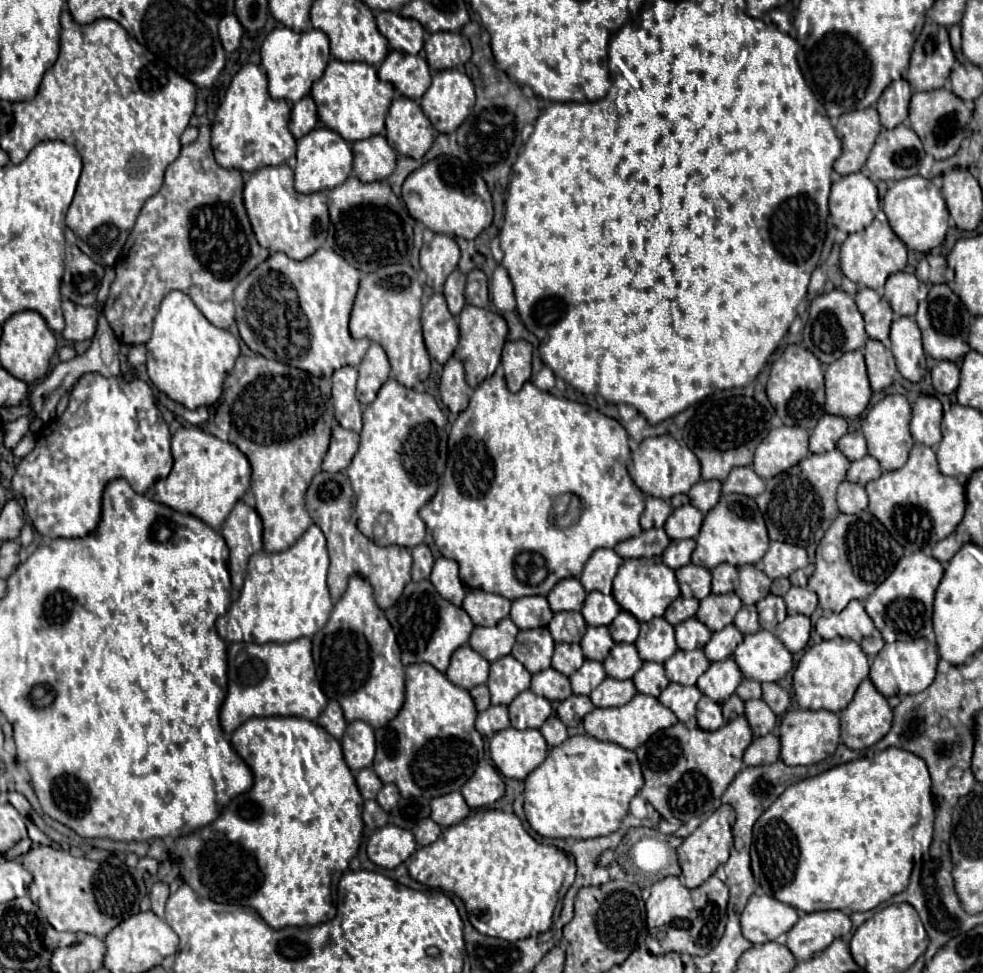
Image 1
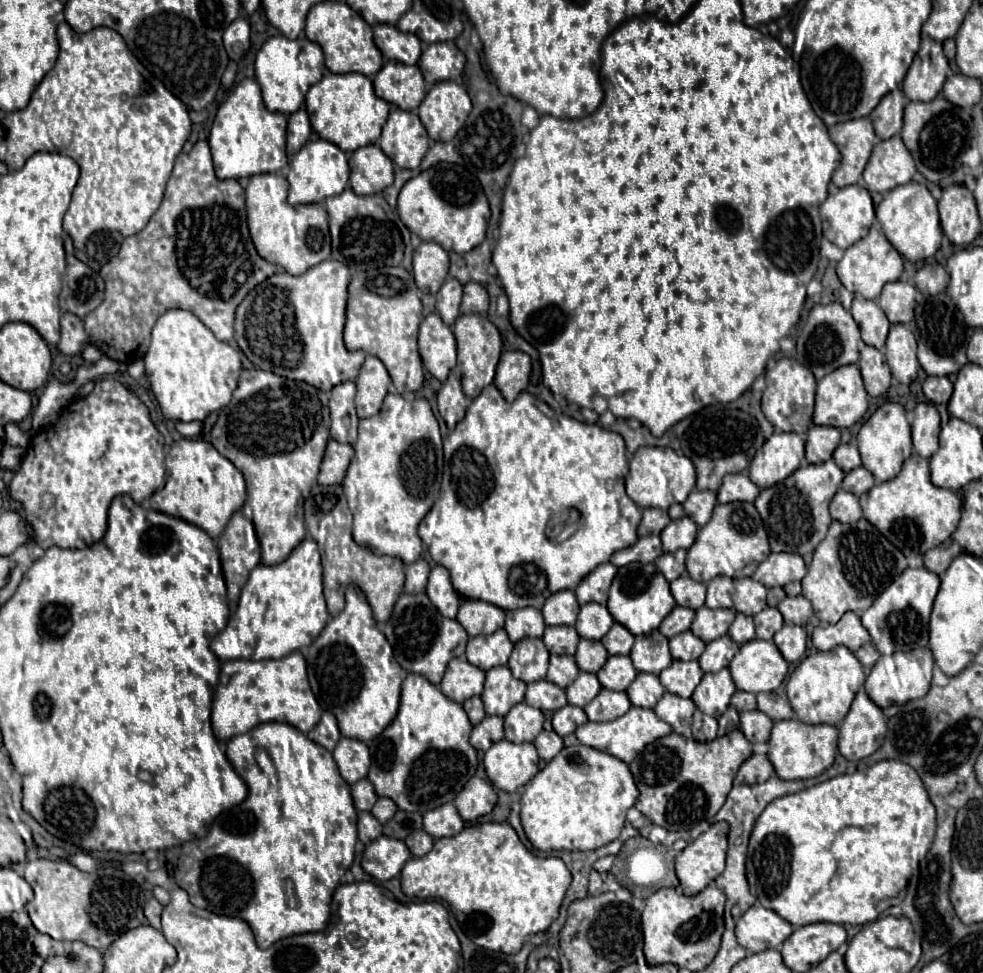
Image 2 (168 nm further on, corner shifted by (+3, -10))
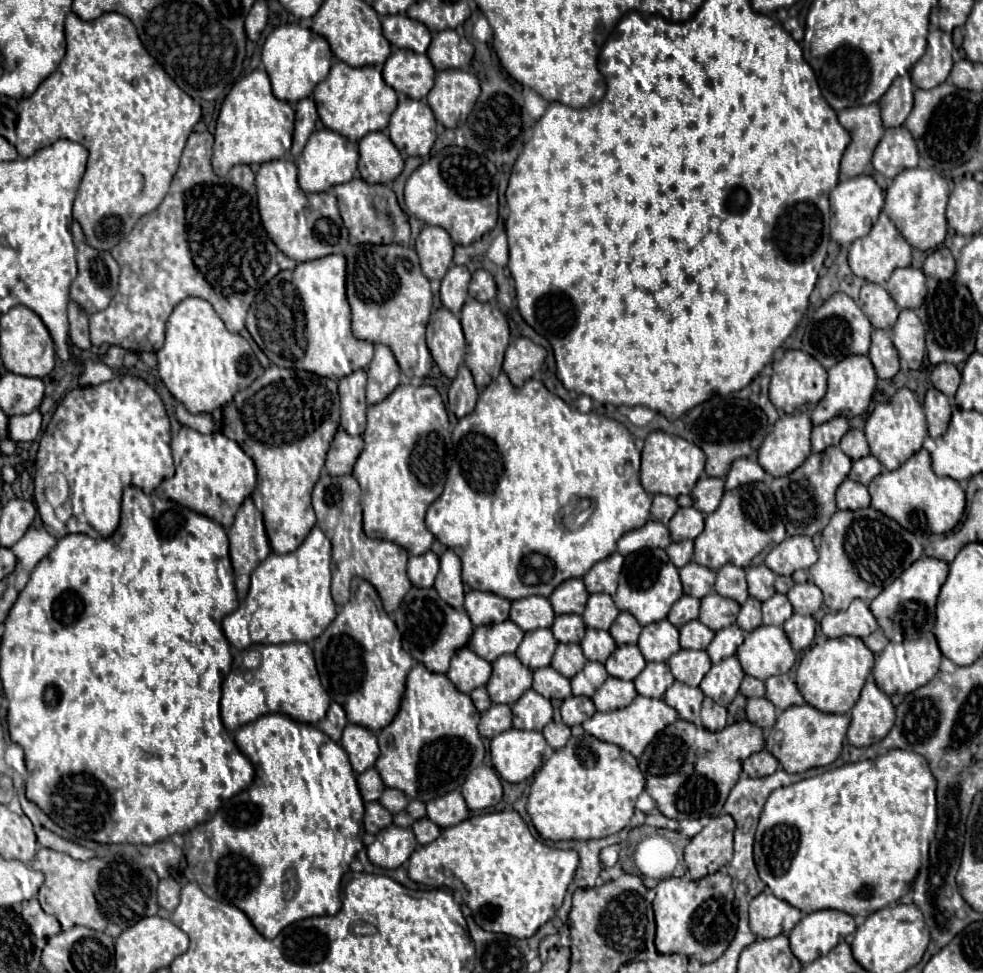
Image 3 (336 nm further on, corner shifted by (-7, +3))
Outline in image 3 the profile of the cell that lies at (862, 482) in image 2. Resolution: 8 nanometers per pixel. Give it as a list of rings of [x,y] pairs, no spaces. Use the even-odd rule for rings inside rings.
[[[869,454],[869,456],[859,458],[859,460],[853,462],[853,468],[851,468],[851,472],[849,472],[849,478],[867,486],[875,476],[879,476],[879,472],[881,472],[879,460]]]

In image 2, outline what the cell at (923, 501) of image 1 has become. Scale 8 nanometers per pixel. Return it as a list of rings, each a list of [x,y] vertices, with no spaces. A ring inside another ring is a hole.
[[[911,455],[895,479],[879,483],[863,493],[859,503],[863,507],[863,517],[873,523],[907,559],[925,555],[929,549],[947,541],[961,519],[961,499],[953,491],[931,483],[929,461],[919,455]]]

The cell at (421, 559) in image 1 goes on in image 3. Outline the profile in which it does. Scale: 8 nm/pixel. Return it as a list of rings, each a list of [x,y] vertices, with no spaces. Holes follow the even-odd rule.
[[[425,552],[421,556],[409,556],[407,576],[417,588],[431,588],[435,576],[439,572],[439,556],[433,552]]]

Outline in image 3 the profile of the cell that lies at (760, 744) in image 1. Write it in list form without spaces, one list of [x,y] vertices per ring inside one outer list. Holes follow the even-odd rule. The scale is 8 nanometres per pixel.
[[[761,750],[743,762],[743,772],[749,778],[763,778],[763,776],[773,774],[777,766],[779,762],[775,760],[775,756],[771,756],[767,750]]]

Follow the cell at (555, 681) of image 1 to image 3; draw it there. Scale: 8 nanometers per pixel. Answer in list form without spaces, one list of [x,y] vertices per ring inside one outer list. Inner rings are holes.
[[[551,666],[535,670],[533,690],[549,700],[565,700],[571,696],[569,680],[563,674],[559,674],[557,670],[553,670]]]

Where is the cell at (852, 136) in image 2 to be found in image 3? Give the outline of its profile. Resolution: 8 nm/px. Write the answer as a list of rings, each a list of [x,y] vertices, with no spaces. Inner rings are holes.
[[[879,104],[855,106],[837,112],[839,122],[851,134],[851,144],[841,158],[841,172],[849,178],[863,174],[871,162],[871,154],[879,144],[885,128],[881,124]]]

